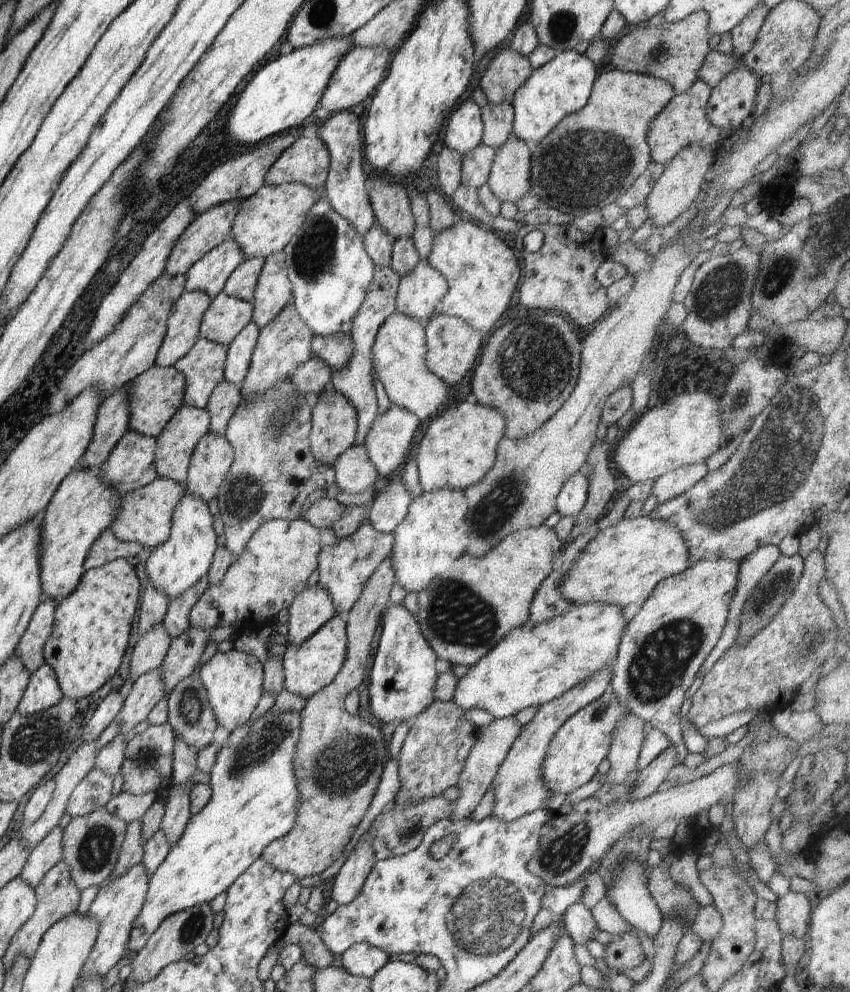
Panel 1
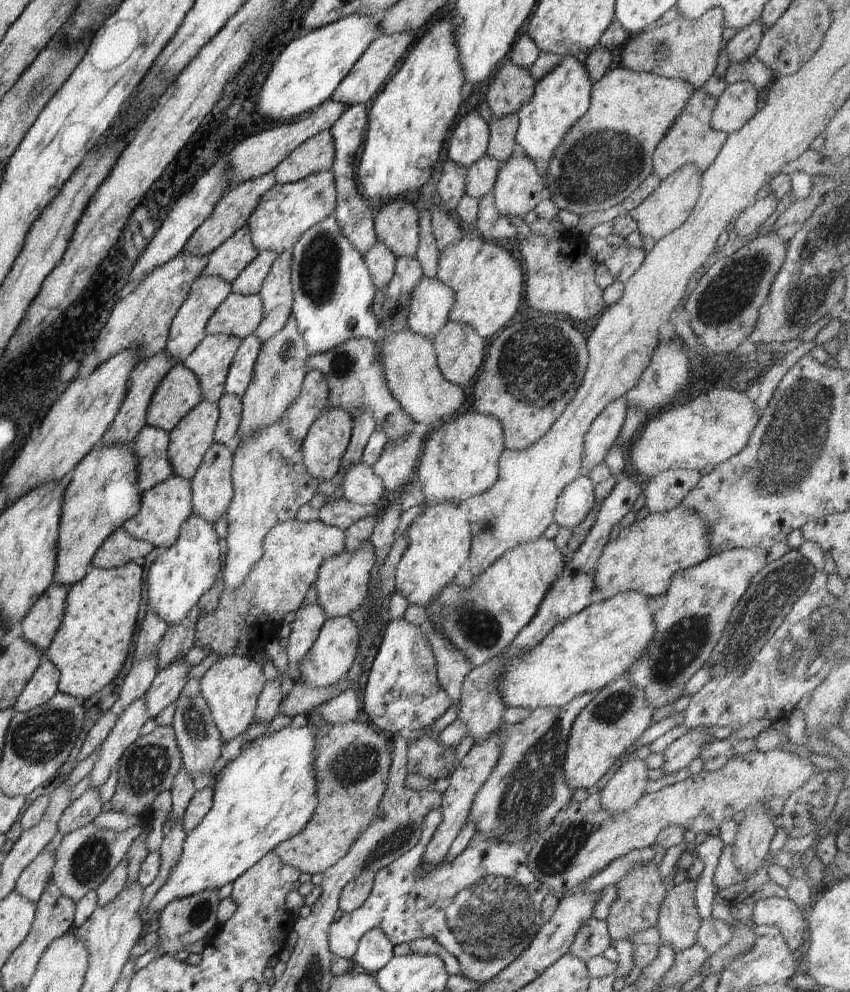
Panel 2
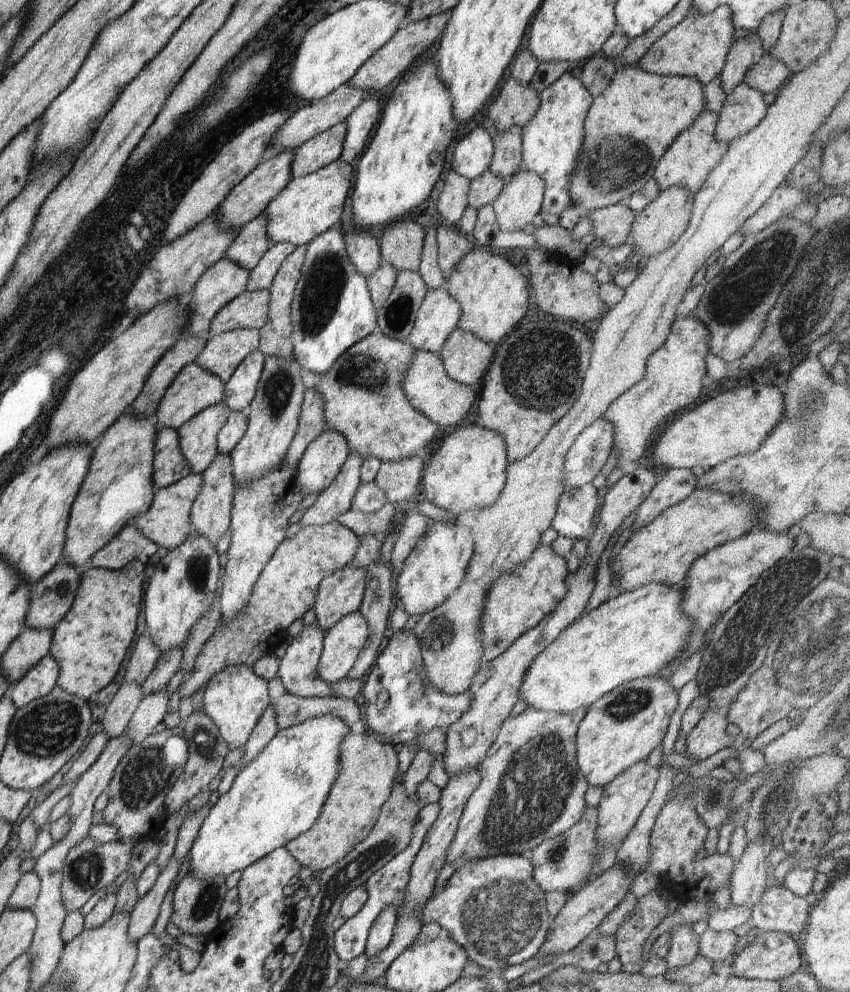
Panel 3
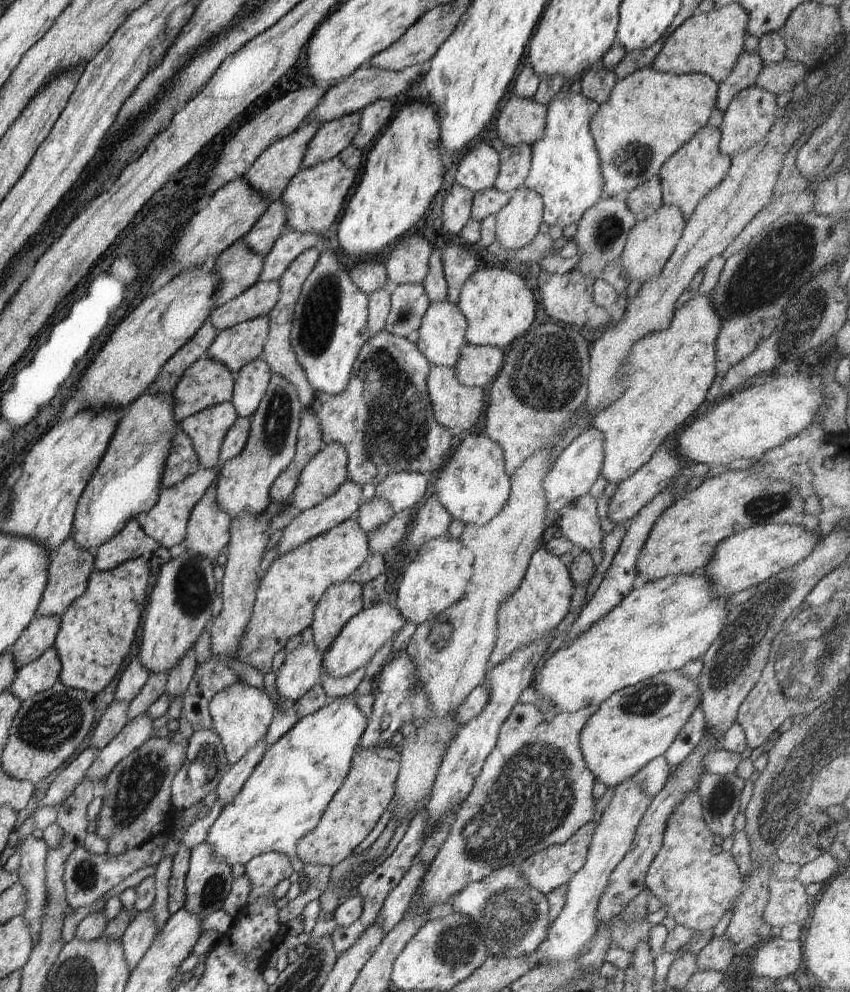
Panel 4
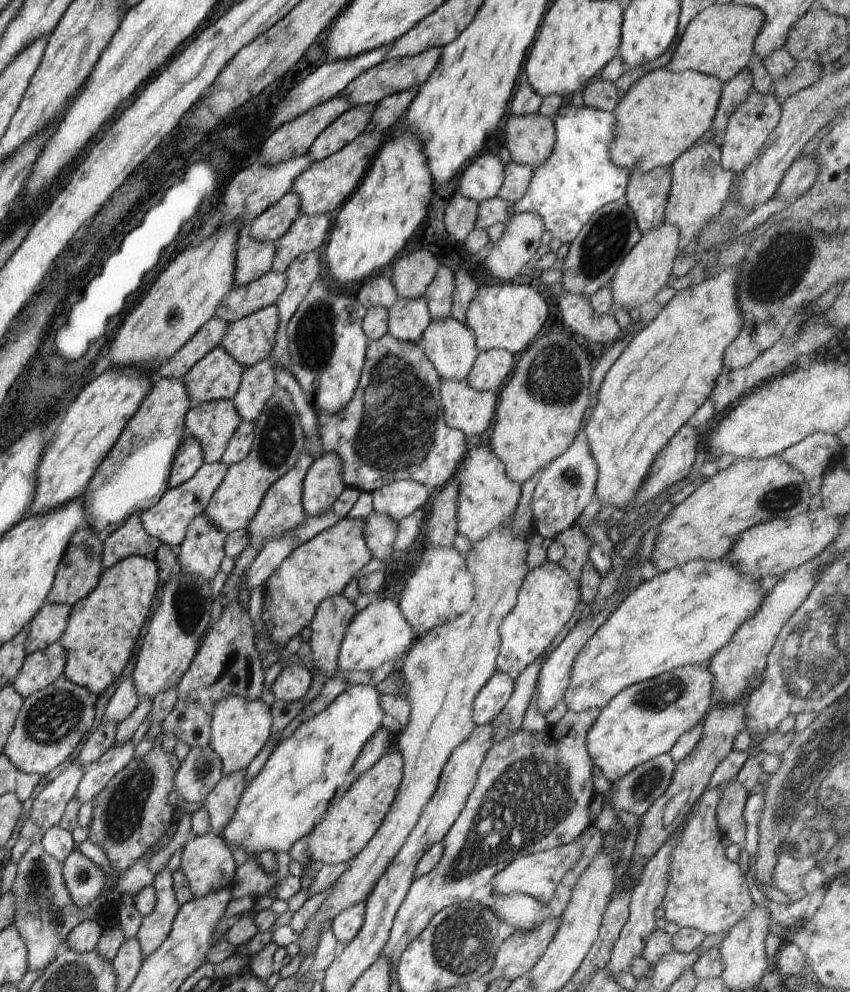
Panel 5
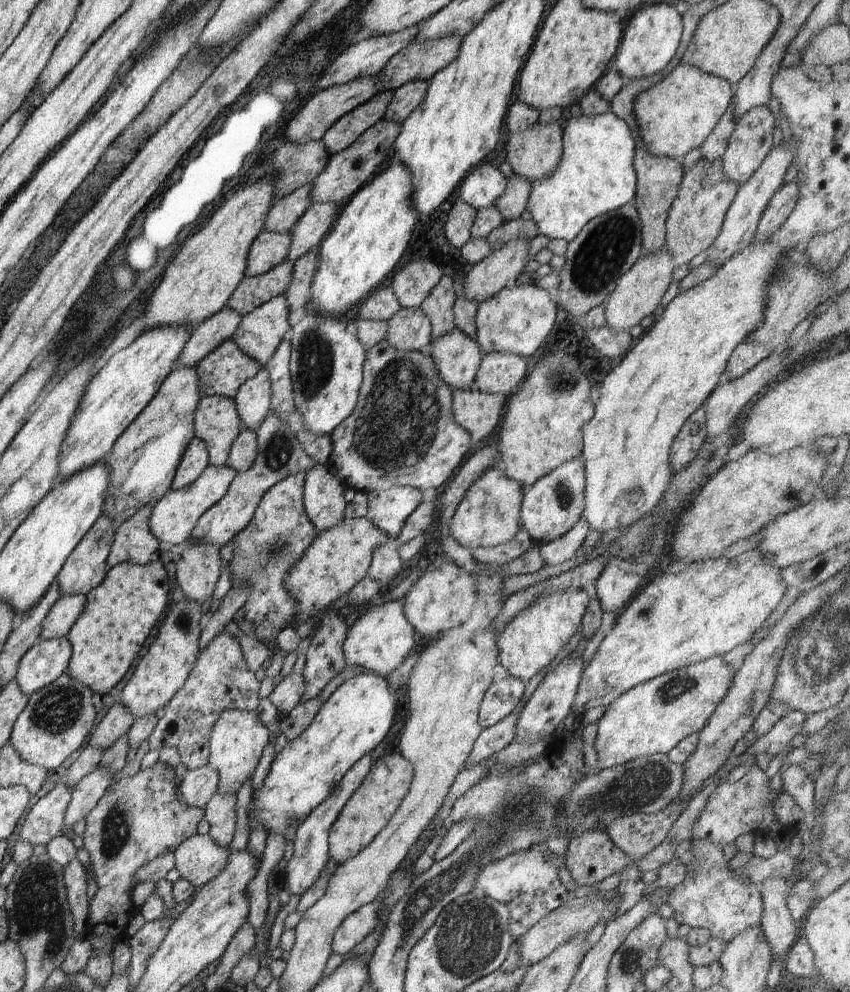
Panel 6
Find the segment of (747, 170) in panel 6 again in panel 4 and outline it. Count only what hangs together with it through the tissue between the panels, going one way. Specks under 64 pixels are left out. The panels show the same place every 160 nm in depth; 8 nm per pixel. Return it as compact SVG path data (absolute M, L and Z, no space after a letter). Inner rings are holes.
M756 86L742 90L740 94L736 94L725 114L724 121L719 128L721 140L719 143L719 151L732 158L738 152L744 152L752 146L756 146L772 128L774 120L779 117L781 110L777 106L776 96L766 90L757 88Z

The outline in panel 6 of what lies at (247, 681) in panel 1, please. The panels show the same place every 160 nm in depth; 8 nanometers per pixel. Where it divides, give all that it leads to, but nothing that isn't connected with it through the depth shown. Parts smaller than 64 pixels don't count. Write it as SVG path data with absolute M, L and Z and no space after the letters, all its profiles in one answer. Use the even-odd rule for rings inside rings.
M230 709L222 711L209 734L208 765L219 774L217 792L234 793L256 770L265 746L270 742L269 731L256 711Z

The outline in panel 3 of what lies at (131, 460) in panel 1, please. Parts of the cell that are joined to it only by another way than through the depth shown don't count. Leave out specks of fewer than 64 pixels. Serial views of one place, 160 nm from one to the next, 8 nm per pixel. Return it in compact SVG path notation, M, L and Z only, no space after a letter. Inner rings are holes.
M158 427L156 442L154 442L153 468L152 481L156 489L176 484L191 474L190 464L180 450L180 438L176 430Z

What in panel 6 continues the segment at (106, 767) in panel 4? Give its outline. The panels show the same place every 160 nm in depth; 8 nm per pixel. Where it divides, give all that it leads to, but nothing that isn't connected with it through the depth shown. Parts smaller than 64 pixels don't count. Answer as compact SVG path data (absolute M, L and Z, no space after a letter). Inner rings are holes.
M99 766L90 774L84 776L78 784L75 784L65 812L62 834L65 834L66 829L72 829L78 820L88 816L90 810L97 805L102 795L107 792L113 777L113 774L107 768Z

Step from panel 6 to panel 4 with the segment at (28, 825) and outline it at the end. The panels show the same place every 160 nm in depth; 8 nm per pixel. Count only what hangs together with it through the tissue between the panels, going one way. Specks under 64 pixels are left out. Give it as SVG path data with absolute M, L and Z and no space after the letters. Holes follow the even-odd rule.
M90 746L84 752L78 754L66 768L62 768L54 782L50 784L46 796L42 798L41 806L62 804L76 790L76 786L87 776L88 768L92 766L92 762L96 758L96 752L96 748Z

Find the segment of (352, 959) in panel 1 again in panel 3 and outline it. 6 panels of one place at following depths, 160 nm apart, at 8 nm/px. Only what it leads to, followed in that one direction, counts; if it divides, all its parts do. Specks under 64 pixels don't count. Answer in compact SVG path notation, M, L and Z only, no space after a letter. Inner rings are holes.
M388 906L380 912L367 936L367 944L363 952L367 958L375 956L392 942L398 918L399 915L396 914L396 910L392 906Z

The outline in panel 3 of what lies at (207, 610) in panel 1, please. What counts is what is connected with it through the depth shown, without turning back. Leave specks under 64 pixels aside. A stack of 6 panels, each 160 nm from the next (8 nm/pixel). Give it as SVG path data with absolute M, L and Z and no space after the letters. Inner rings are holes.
M335 520L324 525L301 528L298 534L280 542L254 584L250 602L243 612L228 622L221 619L212 638L202 646L192 676L181 684L180 698L194 695L198 688L202 688L228 666L248 666L252 669L259 659L274 654L289 626L295 620L303 619L306 612L316 604L322 578L350 566L358 546L360 538Z

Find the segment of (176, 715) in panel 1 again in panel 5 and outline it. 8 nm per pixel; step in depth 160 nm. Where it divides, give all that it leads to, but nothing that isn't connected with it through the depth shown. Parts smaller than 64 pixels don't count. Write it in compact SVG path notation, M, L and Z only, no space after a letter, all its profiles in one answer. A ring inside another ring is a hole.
M208 744L205 747L190 749L186 758L180 763L173 781L184 801L204 803L208 793L222 777L221 758Z

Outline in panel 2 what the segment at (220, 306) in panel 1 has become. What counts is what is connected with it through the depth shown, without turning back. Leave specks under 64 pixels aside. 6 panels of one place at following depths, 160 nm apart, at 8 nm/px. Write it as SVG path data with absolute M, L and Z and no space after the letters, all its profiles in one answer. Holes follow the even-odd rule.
M232 293L214 312L206 326L206 335L232 334L246 338L256 332L264 316L264 306L259 295Z

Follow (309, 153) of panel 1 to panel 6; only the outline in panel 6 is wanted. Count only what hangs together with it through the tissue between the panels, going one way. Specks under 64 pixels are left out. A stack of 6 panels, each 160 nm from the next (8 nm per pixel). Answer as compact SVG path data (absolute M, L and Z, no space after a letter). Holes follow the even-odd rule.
M393 91L376 93L370 100L342 115L321 138L321 143L329 155L342 152L366 130L382 120L391 102Z

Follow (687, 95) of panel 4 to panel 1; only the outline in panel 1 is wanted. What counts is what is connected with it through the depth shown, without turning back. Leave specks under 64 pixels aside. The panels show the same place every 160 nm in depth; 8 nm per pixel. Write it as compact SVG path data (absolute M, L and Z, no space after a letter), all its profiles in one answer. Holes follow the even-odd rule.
M615 69L599 75L594 82L588 104L582 110L558 122L542 142L527 143L532 158L530 193L539 196L542 204L552 206L560 213L572 214L572 217L601 212L606 206L617 202L624 191L636 182L636 178L651 162L651 151L646 141L650 122L676 96L674 86L648 74L621 72Z

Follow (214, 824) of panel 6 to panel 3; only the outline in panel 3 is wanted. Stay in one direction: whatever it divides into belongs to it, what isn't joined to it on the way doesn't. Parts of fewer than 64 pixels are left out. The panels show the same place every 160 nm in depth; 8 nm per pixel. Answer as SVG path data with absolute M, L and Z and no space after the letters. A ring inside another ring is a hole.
M271 705L266 706L266 710L262 712L260 722L258 722L254 730L252 730L252 734L250 734L250 738L245 745L244 754L234 770L236 772L242 772L242 770L270 744L270 740L276 736L279 730L276 724L274 708L272 708Z

